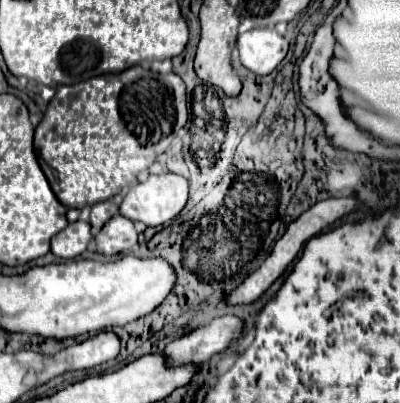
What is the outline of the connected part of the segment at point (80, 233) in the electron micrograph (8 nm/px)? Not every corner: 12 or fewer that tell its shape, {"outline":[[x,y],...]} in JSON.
{"outline":[[76,220],[50,240],[58,258],[76,258],[90,240],[88,222]]}

